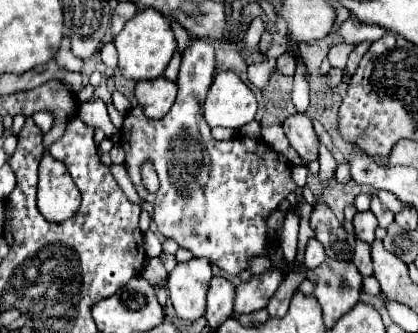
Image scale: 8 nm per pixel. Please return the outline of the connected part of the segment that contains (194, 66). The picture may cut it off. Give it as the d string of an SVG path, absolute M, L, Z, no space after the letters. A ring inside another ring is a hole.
M191 39L189 47L181 53L181 67L177 79L177 99L171 111L163 119L149 119L139 113L139 107L133 107L125 115L125 127L121 129L121 147L125 149L125 169L131 177L141 199L155 205L153 221L163 237L169 237L179 243L179 247L189 249L193 257L205 257L215 263L219 269L227 271L229 275L237 275L245 269L247 259L251 255L263 255L269 237L265 219L277 205L295 191L295 183L291 179L291 163L281 155L269 149L263 141L235 137L229 141L217 141L211 137L211 129L203 119L201 103L205 101L207 89L215 77L215 49L207 41ZM151 159L155 163L161 189L157 193L149 193L137 175L139 165Z

